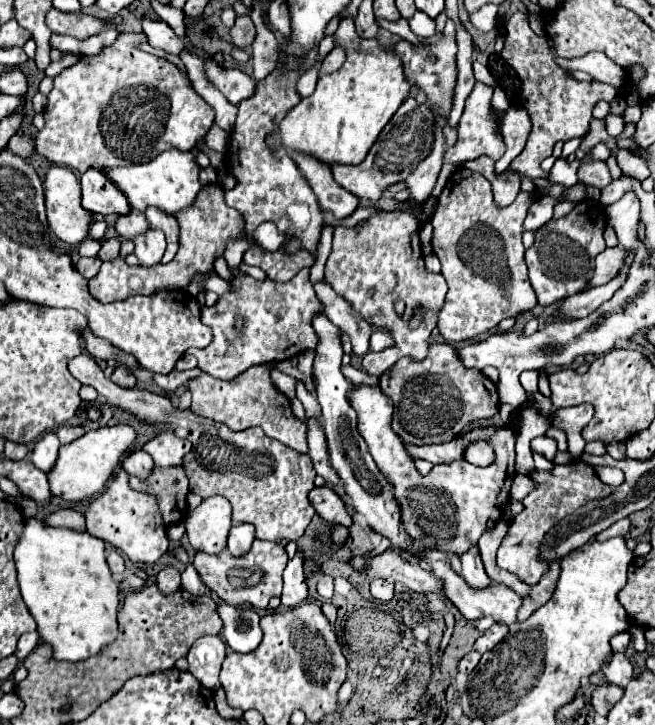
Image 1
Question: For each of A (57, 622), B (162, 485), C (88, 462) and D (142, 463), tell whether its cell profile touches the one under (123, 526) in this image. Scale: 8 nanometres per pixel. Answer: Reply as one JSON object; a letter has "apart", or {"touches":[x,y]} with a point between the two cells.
{"A":{"touches":[97,537]},"B":{"touches":[150,494]},"C":{"touches":[105,485]},"D":{"touches":[125,470]}}

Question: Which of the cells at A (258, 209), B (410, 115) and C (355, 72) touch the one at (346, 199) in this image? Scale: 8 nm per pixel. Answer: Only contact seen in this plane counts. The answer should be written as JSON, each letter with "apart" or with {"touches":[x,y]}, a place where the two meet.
{"A":{"touches":[308,183]},"B":{"touches":[342,186]},"C":{"touches":[312,156]}}

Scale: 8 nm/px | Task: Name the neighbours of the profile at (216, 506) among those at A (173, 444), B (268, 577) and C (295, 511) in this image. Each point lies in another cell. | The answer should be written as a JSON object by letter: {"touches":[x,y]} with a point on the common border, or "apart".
{"A":"apart","B":{"touches":[209,553]},"C":{"touches":[229,504]}}

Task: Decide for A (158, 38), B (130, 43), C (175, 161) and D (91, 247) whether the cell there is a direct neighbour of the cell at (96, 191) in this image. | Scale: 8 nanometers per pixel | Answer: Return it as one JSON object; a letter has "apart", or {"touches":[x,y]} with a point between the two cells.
{"A":"apart","B":{"touches":[90,168]},"C":{"touches":[116,186]},"D":"apart"}

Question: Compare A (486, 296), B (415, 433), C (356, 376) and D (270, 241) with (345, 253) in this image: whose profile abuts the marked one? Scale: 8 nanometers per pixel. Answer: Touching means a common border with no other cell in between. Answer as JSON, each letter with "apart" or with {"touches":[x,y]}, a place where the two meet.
{"A":{"touches":[444,297]},"B":{"touches":[408,356]},"C":{"touches":[370,374]},"D":"apart"}

